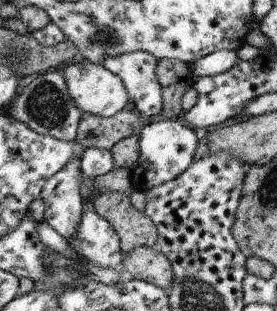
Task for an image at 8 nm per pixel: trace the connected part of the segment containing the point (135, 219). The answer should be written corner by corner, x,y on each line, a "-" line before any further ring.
107,192
99,195
93,202
94,211
105,218
119,233
119,242
122,244
124,255
136,247
156,247
158,240
158,230
150,222
150,218
145,213
136,210
129,202
129,196
118,194
118,192

